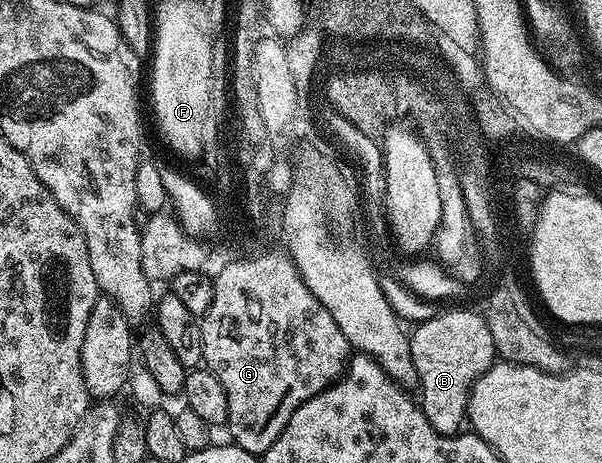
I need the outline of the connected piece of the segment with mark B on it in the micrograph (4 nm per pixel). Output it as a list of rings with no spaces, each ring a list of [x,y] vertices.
[[[444,311],[425,323],[420,323],[410,331],[410,353],[414,357],[414,369],[418,369],[420,386],[418,388],[418,402],[424,409],[424,415],[443,435],[456,435],[465,426],[468,414],[468,398],[472,387],[497,362],[498,356],[494,337],[490,337],[487,318],[476,311]]]

